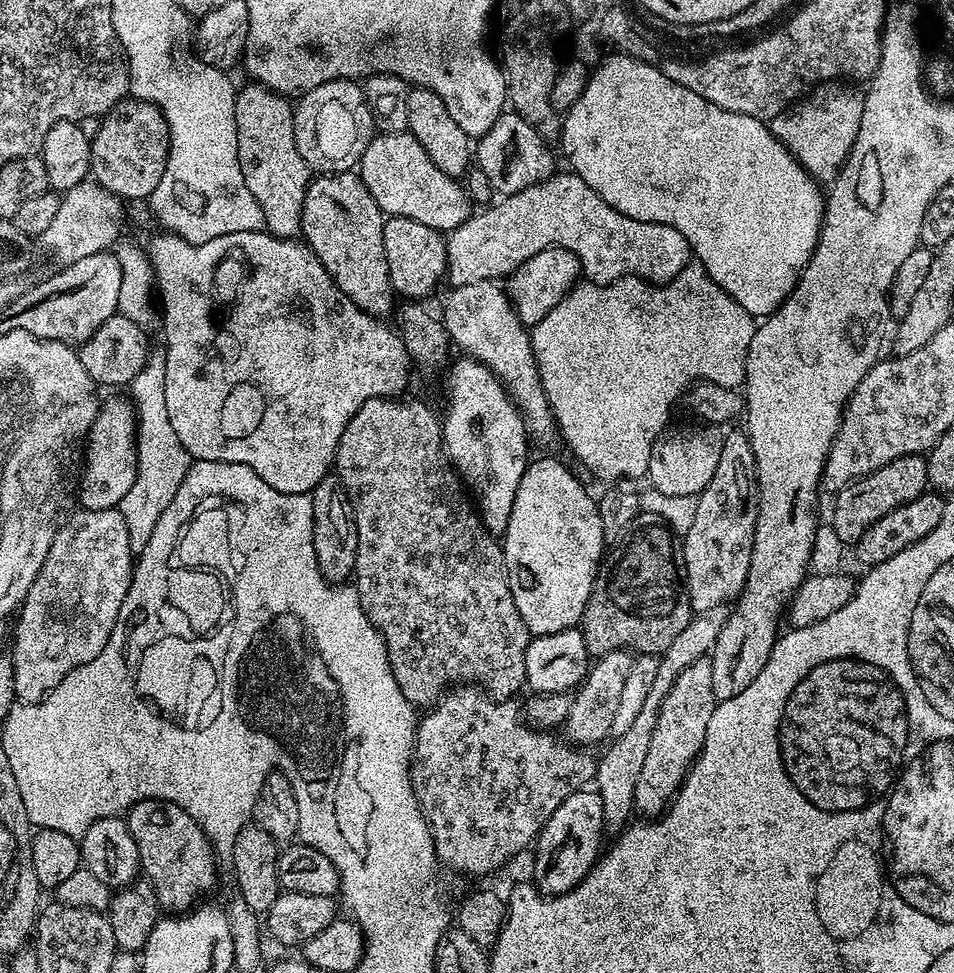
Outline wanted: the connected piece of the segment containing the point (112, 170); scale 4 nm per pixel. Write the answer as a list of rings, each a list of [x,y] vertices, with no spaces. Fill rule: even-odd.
[[[125,98],[99,121],[100,129],[91,137],[91,179],[110,190],[121,201],[147,201],[158,190],[168,157],[168,123],[160,107],[145,100]]]

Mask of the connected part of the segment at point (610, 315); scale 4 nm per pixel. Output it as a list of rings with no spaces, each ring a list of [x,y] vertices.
[[[689,262],[669,284],[649,284],[647,280],[639,280],[637,276],[627,276],[613,284],[589,284],[577,283],[565,294],[562,302],[542,318],[542,322],[531,325],[532,353],[536,359],[536,365],[540,371],[540,381],[546,390],[546,396],[552,406],[552,416],[556,420],[559,433],[564,436],[572,452],[603,482],[615,482],[617,480],[631,480],[633,482],[647,477],[648,463],[650,462],[650,450],[652,443],[660,436],[665,428],[669,427],[668,415],[676,404],[676,399],[683,397],[688,389],[697,382],[711,382],[718,386],[739,389],[744,383],[744,371],[746,370],[746,354],[750,350],[750,342],[754,338],[757,321],[726,290],[722,290],[706,274],[706,270],[699,262]]]

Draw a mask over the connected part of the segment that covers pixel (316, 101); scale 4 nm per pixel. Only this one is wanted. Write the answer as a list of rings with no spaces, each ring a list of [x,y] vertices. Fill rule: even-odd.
[[[331,80],[303,93],[295,101],[292,110],[292,125],[298,154],[302,154],[309,169],[316,174],[353,171],[359,165],[360,156],[374,135],[372,111],[364,98],[363,87],[355,80]]]

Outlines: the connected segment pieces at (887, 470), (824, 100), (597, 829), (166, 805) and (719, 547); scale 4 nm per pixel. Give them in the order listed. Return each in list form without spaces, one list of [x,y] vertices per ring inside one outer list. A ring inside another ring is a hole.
[[[923,455],[894,458],[894,462],[886,462],[878,470],[860,477],[852,484],[847,484],[842,491],[835,493],[832,504],[830,523],[834,534],[842,538],[846,546],[855,545],[856,541],[878,522],[878,518],[886,518],[890,510],[898,510],[898,506],[906,506],[906,502],[914,502],[926,491],[929,491],[928,462]]]
[[[821,82],[770,121],[772,133],[786,145],[792,157],[807,170],[812,179],[824,186],[831,185],[835,181],[840,169],[848,161],[850,150],[858,138],[858,126],[862,126],[864,92],[851,86],[856,87],[848,82]]]
[[[581,790],[570,794],[554,814],[542,826],[536,837],[534,853],[536,861],[532,864],[532,876],[540,895],[561,896],[578,886],[588,877],[602,855],[600,843],[606,837],[602,798],[594,790]]]
[[[139,800],[126,813],[129,832],[138,848],[143,875],[156,890],[156,902],[168,914],[183,914],[216,884],[217,853],[206,838],[202,826],[182,810],[165,800]]]
[[[729,431],[722,442],[722,454],[718,457],[718,466],[714,469],[714,478],[710,478],[708,485],[696,497],[694,522],[690,525],[690,530],[683,533],[682,536],[684,573],[688,576],[686,586],[690,594],[690,606],[693,613],[715,613],[715,608],[722,607],[727,600],[729,602],[735,601],[744,591],[744,583],[750,570],[750,554],[752,553],[759,505],[760,497],[756,490],[754,450],[743,431]]]

